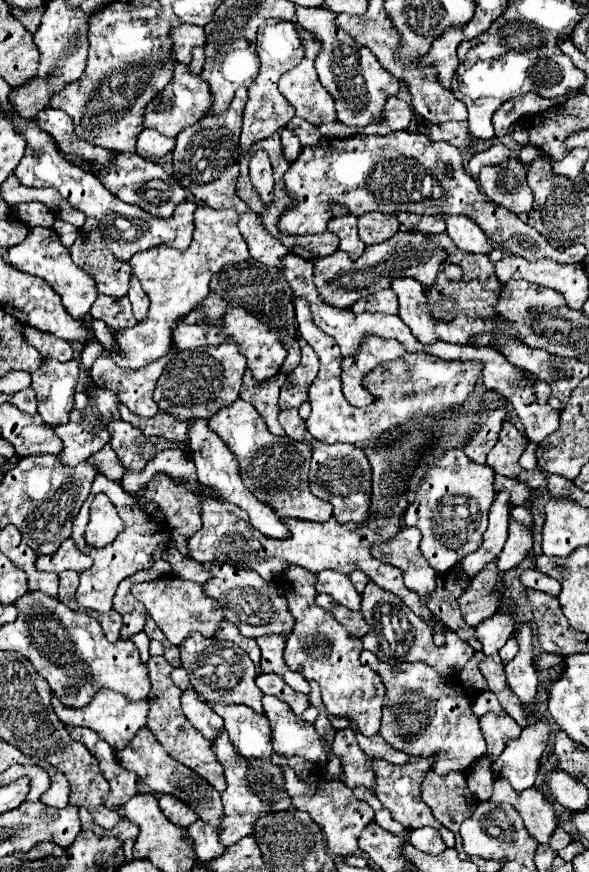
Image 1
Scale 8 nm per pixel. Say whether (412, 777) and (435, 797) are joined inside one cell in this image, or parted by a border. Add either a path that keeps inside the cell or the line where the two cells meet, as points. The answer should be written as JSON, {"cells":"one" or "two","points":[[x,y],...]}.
{"cells":"two","points":[[433,770],[426,775],[422,783],[422,799],[432,810],[433,816],[445,828],[454,832],[455,848]]}

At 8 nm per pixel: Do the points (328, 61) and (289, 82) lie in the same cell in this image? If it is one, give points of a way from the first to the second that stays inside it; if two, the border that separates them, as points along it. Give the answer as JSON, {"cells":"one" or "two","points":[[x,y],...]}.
{"cells":"two","points":[[316,38],[321,43],[321,51],[316,59],[315,68],[322,87],[328,91],[334,100],[337,120]]}

